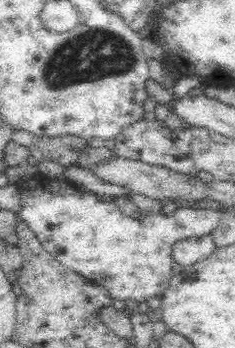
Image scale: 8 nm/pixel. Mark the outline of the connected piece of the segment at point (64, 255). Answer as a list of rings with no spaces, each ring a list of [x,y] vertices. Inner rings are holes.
[[[50,179],[45,185],[39,183],[20,185],[21,210],[20,219],[29,226],[41,241],[47,252],[55,255],[65,268],[74,270],[87,280],[95,280],[99,286],[105,287],[112,298],[125,301],[134,300],[137,304],[145,302],[151,296],[162,295],[172,279],[173,245],[180,240],[201,237],[209,234],[219,224],[219,212],[209,208],[177,207],[175,212],[165,216],[160,210],[152,214],[125,214],[115,204],[101,201],[101,198],[89,191],[79,191],[65,179]]]

